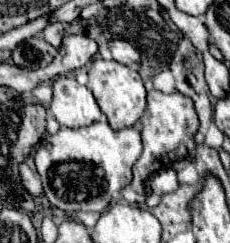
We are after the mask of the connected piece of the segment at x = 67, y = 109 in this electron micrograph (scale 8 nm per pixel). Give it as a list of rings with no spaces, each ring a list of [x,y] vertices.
[[[73,75],[57,77],[53,81],[53,101],[51,113],[65,127],[85,127],[101,119],[101,109],[93,93],[79,85]]]

